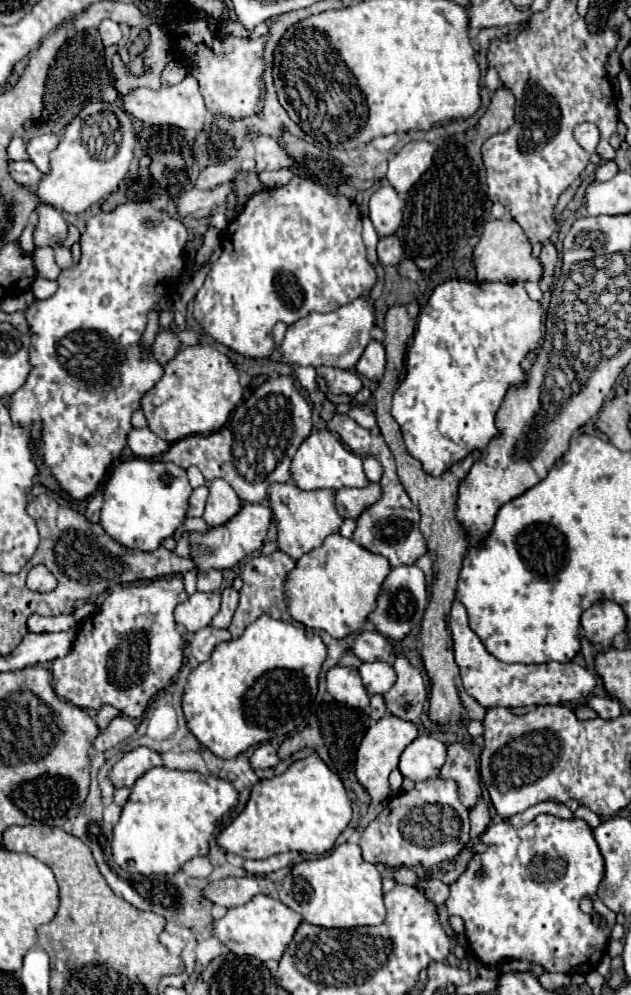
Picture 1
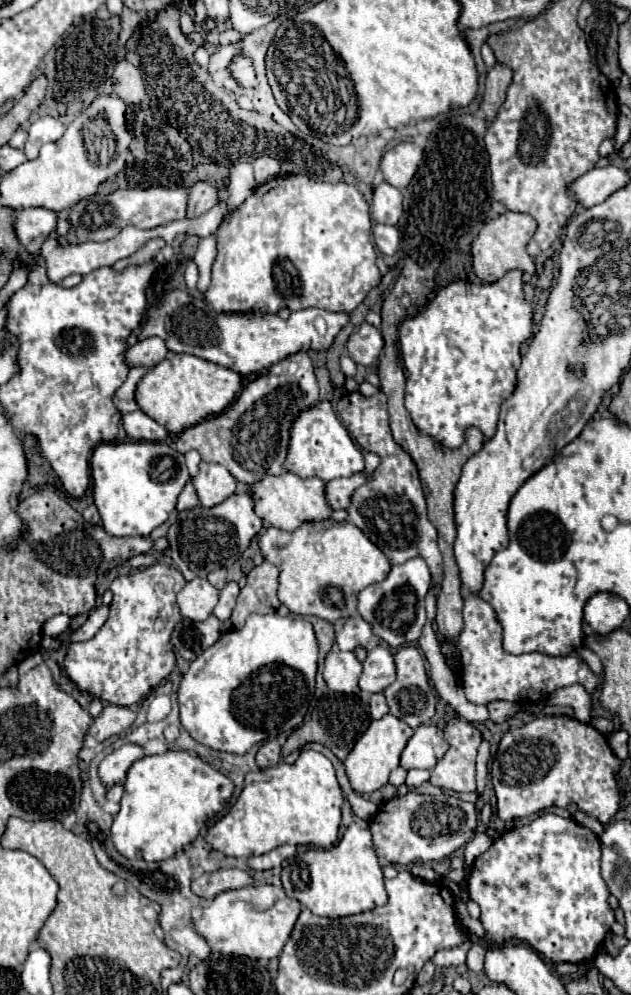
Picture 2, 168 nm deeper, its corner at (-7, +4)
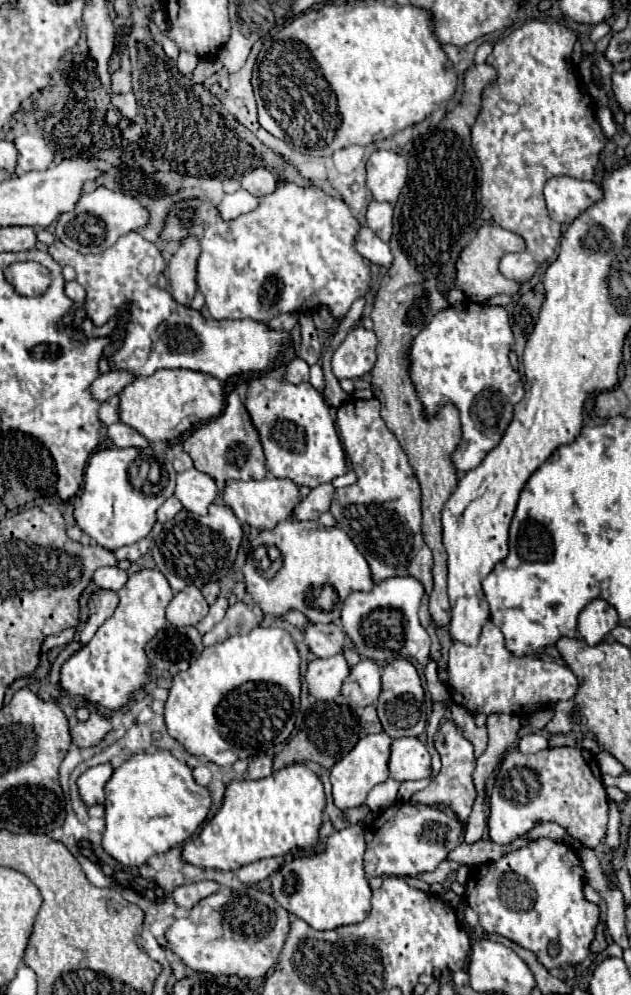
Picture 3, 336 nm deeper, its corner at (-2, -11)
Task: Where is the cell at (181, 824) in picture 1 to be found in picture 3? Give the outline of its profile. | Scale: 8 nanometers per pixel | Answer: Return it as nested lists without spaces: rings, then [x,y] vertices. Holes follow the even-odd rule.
[[[167,749],[135,753],[113,771],[105,785],[103,849],[119,863],[139,867],[151,855],[189,839],[207,819],[209,807],[209,791],[193,781],[187,763],[175,759]]]

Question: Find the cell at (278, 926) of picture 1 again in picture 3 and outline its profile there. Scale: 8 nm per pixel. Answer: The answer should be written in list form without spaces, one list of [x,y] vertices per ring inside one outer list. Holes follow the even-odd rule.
[[[241,887],[213,893],[201,899],[189,911],[189,917],[175,919],[165,931],[165,947],[195,973],[255,979],[265,977],[267,971],[275,967],[287,933],[289,913],[273,899],[273,895],[253,887]]]

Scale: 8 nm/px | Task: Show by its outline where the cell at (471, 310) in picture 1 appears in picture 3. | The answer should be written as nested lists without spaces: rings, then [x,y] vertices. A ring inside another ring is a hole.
[[[463,301],[461,305],[447,307],[439,311],[433,321],[415,337],[411,347],[411,379],[429,415],[435,415],[445,401],[453,401],[461,417],[461,447],[451,453],[453,467],[461,473],[475,469],[485,455],[495,449],[513,419],[513,407],[523,399],[523,379],[509,363],[509,351],[513,343],[513,331],[507,319],[507,311],[495,305],[483,305],[473,301]]]

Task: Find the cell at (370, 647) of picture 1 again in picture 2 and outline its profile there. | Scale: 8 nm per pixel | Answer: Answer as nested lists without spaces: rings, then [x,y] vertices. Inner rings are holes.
[[[354,614],[348,620],[344,620],[340,630],[336,632],[336,646],[340,650],[366,648],[370,644],[372,636],[374,636],[372,626],[360,614]]]

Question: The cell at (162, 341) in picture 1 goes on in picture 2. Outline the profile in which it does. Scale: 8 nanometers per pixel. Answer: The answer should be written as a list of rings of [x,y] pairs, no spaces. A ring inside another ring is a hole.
[[[156,336],[144,338],[126,350],[126,364],[154,368],[158,362],[166,358],[166,354],[168,354],[168,348],[162,338],[156,338]]]

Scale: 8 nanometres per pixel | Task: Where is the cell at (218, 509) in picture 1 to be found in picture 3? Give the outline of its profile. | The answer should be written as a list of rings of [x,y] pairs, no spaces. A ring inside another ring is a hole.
[[[193,467],[183,473],[177,473],[175,497],[181,501],[183,509],[195,515],[205,515],[207,507],[219,497],[219,489],[209,475]]]

